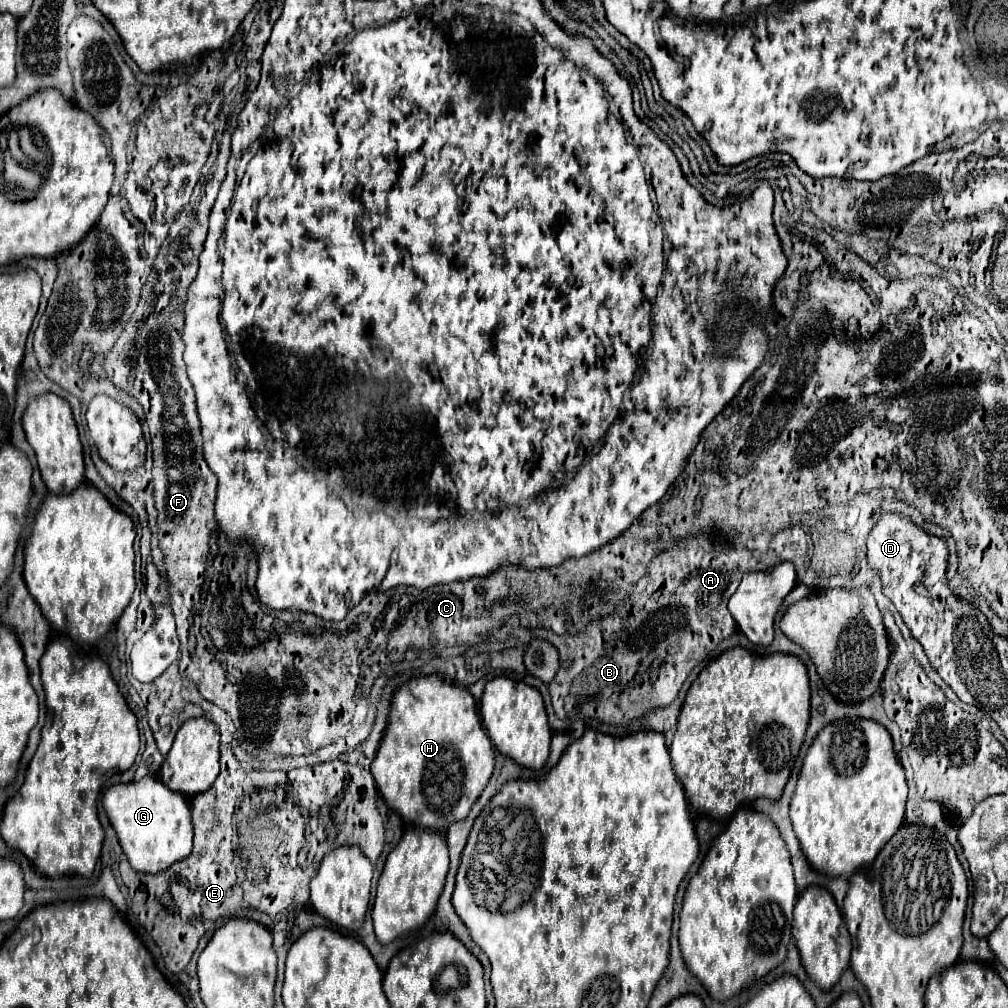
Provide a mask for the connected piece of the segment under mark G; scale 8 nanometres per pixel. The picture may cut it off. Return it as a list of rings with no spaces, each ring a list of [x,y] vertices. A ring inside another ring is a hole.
[[[144,777],[132,783],[112,785],[104,793],[102,803],[134,871],[150,875],[162,873],[192,851],[192,821],[186,797],[170,791],[162,781]]]

